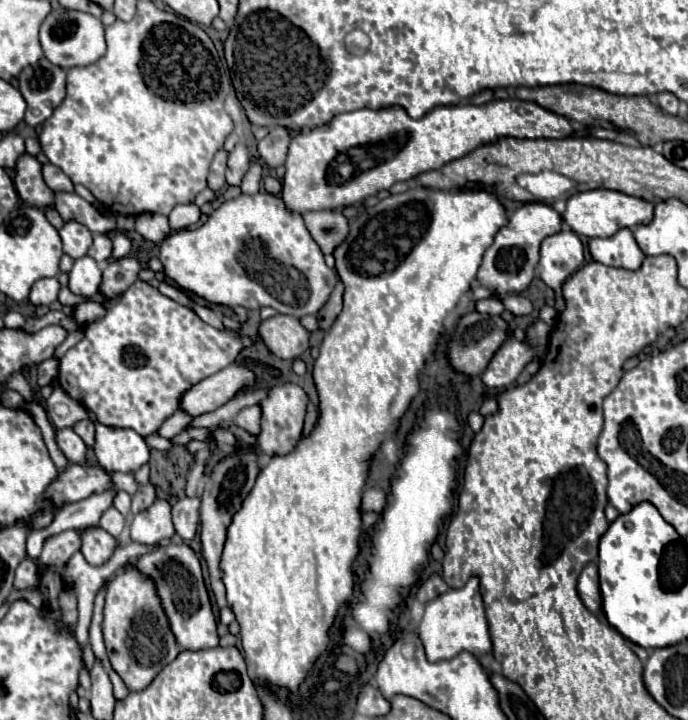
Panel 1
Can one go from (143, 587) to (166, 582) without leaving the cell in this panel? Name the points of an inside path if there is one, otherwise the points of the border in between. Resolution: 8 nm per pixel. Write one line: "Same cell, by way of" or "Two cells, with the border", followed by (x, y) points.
Two cells, with the border (135, 563), (145, 575), (155, 580), (157, 593), (163, 602), (164, 612), (167, 614), (172, 632), (175, 634), (177, 643), (182, 647), (182, 650)

